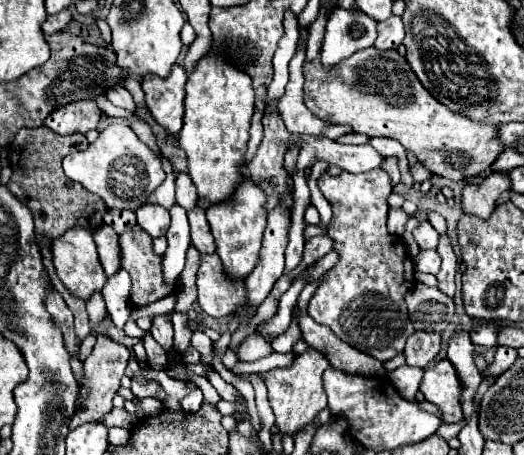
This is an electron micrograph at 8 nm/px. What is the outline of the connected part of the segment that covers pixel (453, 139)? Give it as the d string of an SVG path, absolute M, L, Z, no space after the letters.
M375 47L357 51L343 63L335 65L331 71L325 71L321 61L303 65L305 71L305 105L319 117L329 123L349 123L355 133L365 133L369 137L391 137L397 139L405 149L413 151L415 157L435 175L447 177L453 181L461 181L467 177L481 175L491 169L497 155L503 151L503 143L497 135L497 125L485 125L469 119L467 115L449 111L443 103L439 103L415 77L409 69L409 63L395 49L391 51L375 51Z

